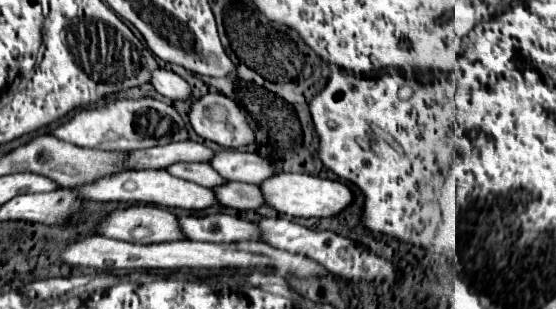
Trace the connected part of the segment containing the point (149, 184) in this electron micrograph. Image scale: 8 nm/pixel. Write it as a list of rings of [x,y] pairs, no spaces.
[[[132,170],[114,176],[100,178],[94,184],[78,188],[82,196],[98,202],[128,202],[128,204],[156,204],[164,208],[180,208],[180,210],[206,210],[210,206],[218,206],[220,202],[214,198],[210,188],[198,186],[194,182],[176,178],[166,170]]]

